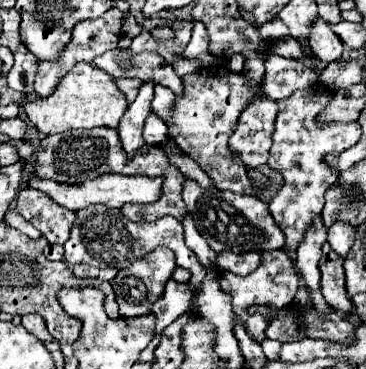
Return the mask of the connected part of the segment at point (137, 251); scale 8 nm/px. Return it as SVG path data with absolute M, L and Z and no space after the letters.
M91 205L85 209L75 211L75 223L71 229L71 235L65 243L65 257L63 261L67 265L75 263L87 263L93 267L115 267L123 269L125 265L131 265L137 257L143 257L145 253L153 251L157 245L167 245L173 249L177 257L177 265L187 267L191 271L191 291L197 291L201 287L201 281L207 273L195 257L195 253L185 245L183 237L183 225L179 221L173 221L173 217L163 217L157 223L131 223L123 217L119 209L109 209L105 205Z

